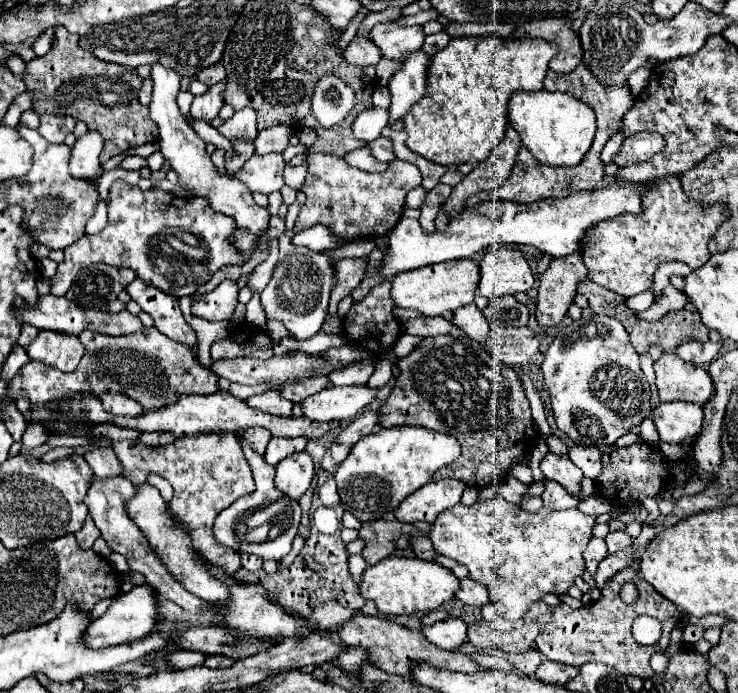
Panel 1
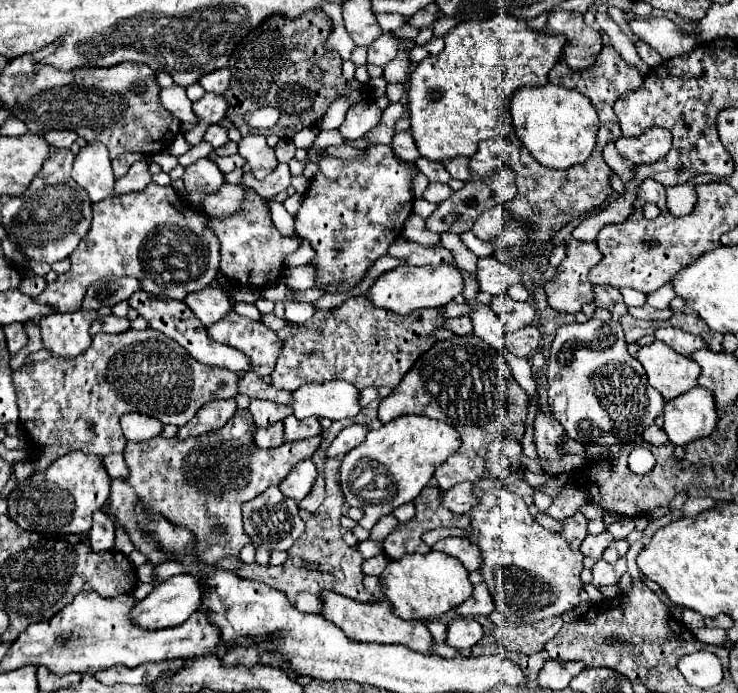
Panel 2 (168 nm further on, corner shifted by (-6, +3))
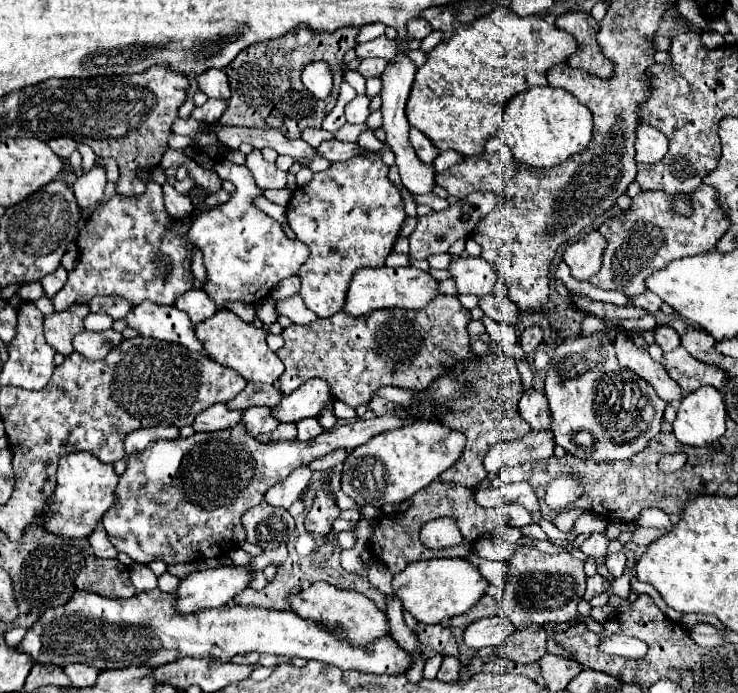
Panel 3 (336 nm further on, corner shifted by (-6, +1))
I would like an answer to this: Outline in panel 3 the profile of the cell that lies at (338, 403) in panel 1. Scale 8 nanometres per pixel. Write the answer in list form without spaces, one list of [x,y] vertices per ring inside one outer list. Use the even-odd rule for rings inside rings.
[[[308,379],[294,393],[284,397],[280,405],[274,407],[274,415],[282,423],[298,423],[306,417],[318,417],[328,403],[334,403],[336,397],[330,391],[328,381],[324,379]]]

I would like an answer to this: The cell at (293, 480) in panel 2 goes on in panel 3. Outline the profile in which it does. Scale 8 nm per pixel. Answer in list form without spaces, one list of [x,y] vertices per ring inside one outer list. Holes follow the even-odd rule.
[[[300,467],[296,471],[292,471],[284,481],[276,483],[272,489],[266,491],[264,499],[268,503],[274,503],[276,507],[284,507],[290,509],[290,505],[302,497],[302,493],[306,491],[308,483],[312,477],[312,469],[310,467]]]

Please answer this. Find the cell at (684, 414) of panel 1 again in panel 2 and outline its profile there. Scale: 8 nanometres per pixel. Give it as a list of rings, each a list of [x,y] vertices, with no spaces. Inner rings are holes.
[[[704,387],[690,389],[688,393],[668,401],[666,407],[664,407],[664,431],[670,439],[670,443],[674,443],[674,445],[684,447],[684,445],[688,445],[696,439],[710,437],[712,431],[716,429],[716,423],[718,423],[718,409],[716,409],[712,391],[704,389]]]

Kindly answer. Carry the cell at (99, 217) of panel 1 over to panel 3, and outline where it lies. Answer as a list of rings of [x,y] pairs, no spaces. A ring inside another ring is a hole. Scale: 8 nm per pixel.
[[[94,163],[94,167],[82,173],[74,183],[74,195],[82,205],[82,209],[100,201],[104,195],[104,187],[106,187],[106,167]]]

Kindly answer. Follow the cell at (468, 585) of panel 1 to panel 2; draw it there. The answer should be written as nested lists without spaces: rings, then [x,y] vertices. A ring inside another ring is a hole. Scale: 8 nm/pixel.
[[[484,583],[476,585],[472,597],[468,601],[464,601],[464,605],[456,607],[456,613],[460,617],[472,617],[472,619],[480,617],[480,615],[490,615],[492,611],[494,611],[494,601]]]

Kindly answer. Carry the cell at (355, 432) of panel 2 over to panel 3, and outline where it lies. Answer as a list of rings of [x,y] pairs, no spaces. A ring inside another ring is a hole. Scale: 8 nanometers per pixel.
[[[336,449],[336,451],[332,451],[332,453],[328,453],[328,455],[312,461],[310,467],[312,467],[312,471],[330,471],[336,465],[340,465],[346,459],[346,455],[348,455],[346,449]]]

